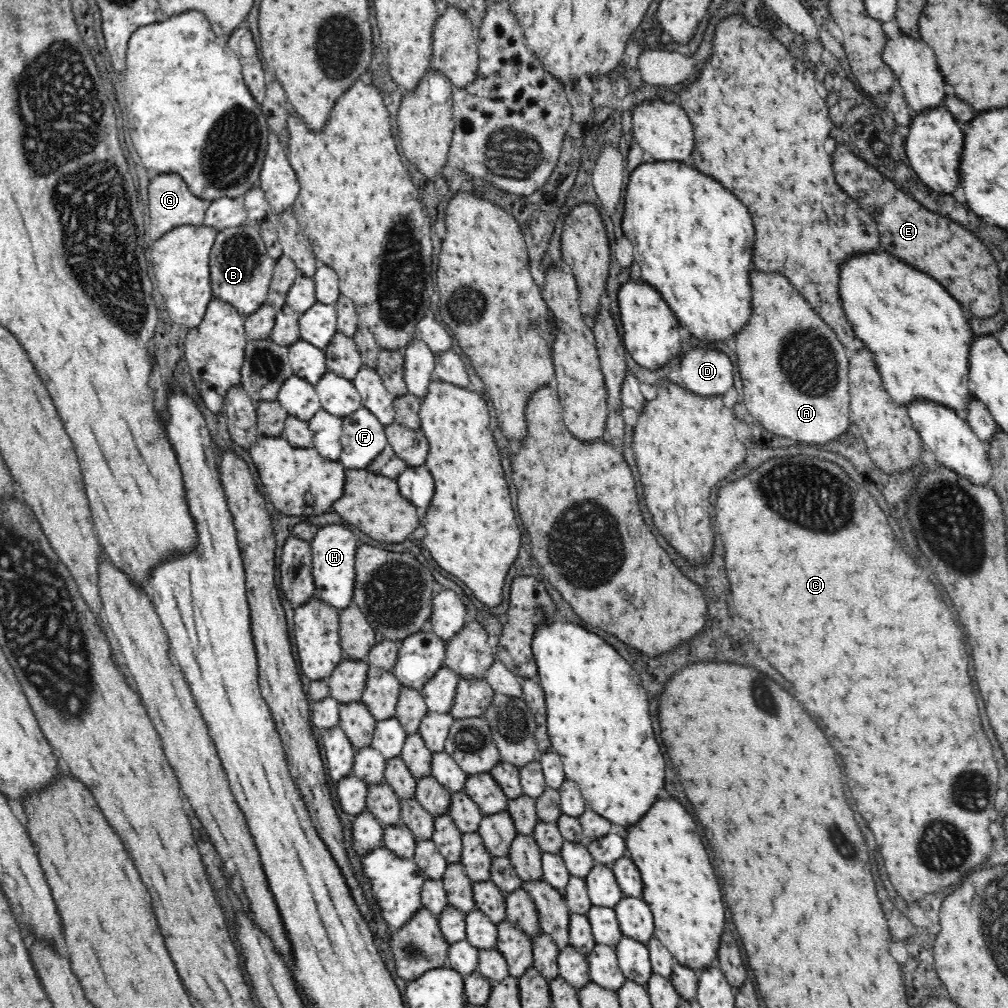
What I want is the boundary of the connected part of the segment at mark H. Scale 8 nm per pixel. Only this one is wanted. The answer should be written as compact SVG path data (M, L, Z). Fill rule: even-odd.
M323 526L311 540L312 574L315 594L326 604L338 611L353 604L355 587L355 556L359 545L358 537L344 526Z

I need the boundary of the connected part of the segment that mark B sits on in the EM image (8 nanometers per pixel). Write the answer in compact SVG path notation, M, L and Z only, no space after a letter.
M245 223L218 231L209 256L213 298L230 303L243 317L267 303L269 284L277 260L267 251L256 224Z

